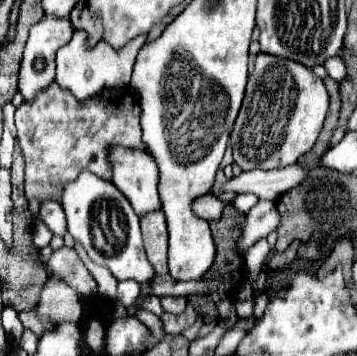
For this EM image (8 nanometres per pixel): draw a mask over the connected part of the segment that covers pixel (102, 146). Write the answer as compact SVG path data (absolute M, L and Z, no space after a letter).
M52 82L48 90L38 92L36 100L22 102L16 108L16 128L26 162L26 198L36 198L40 202L46 198L60 200L64 184L76 180L82 170L90 170L96 176L110 180L110 164L106 160L108 146L118 144L124 148L144 150L138 116L140 104L130 92L76 100L56 82Z

